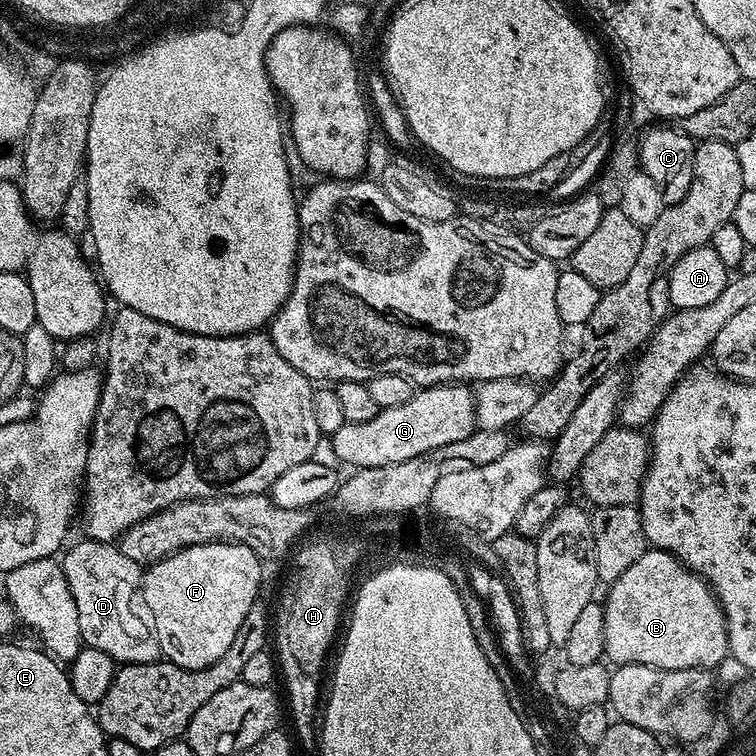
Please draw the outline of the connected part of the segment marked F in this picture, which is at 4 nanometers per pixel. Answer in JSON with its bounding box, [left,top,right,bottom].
[142,544,265,670]

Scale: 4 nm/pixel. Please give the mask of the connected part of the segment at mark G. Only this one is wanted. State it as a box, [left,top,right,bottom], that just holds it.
[330,382,476,469]

